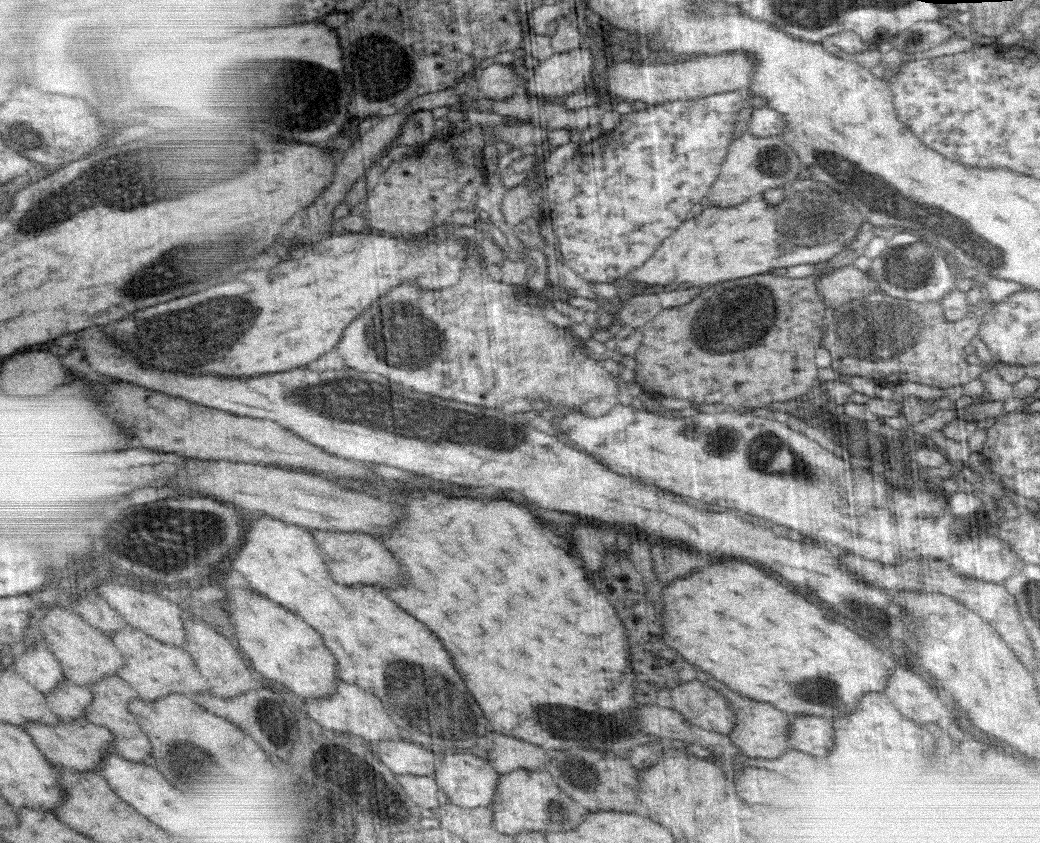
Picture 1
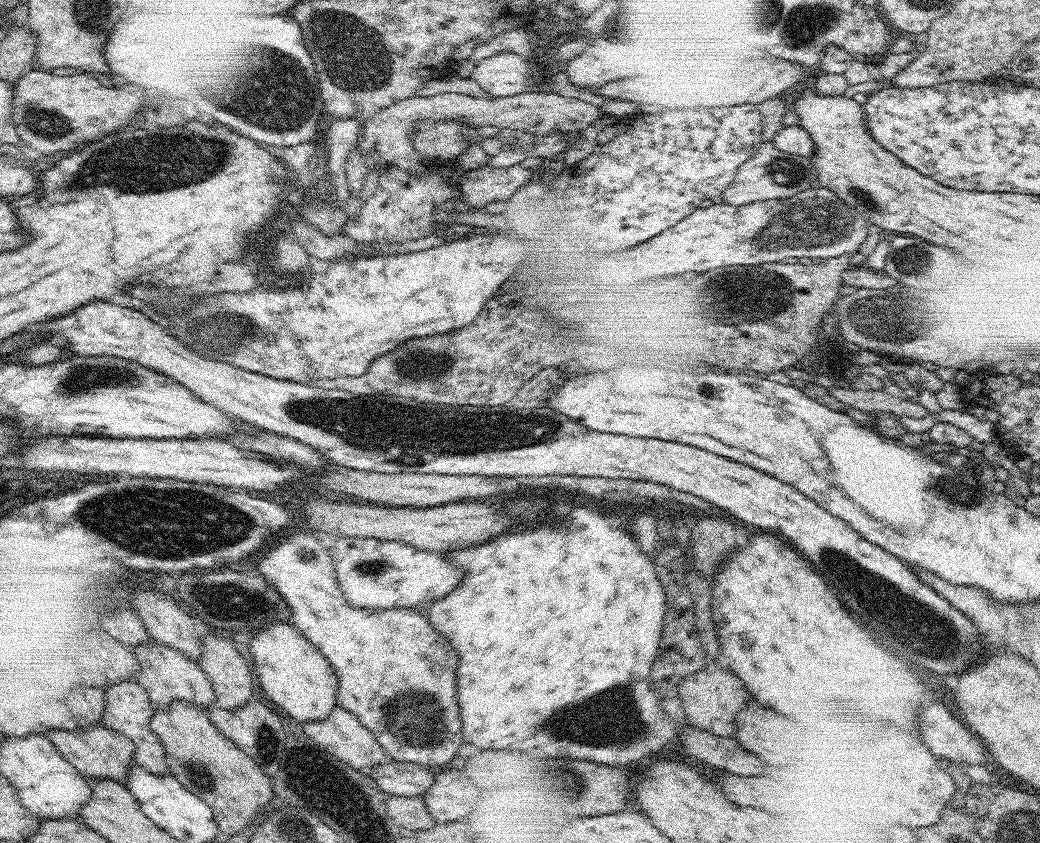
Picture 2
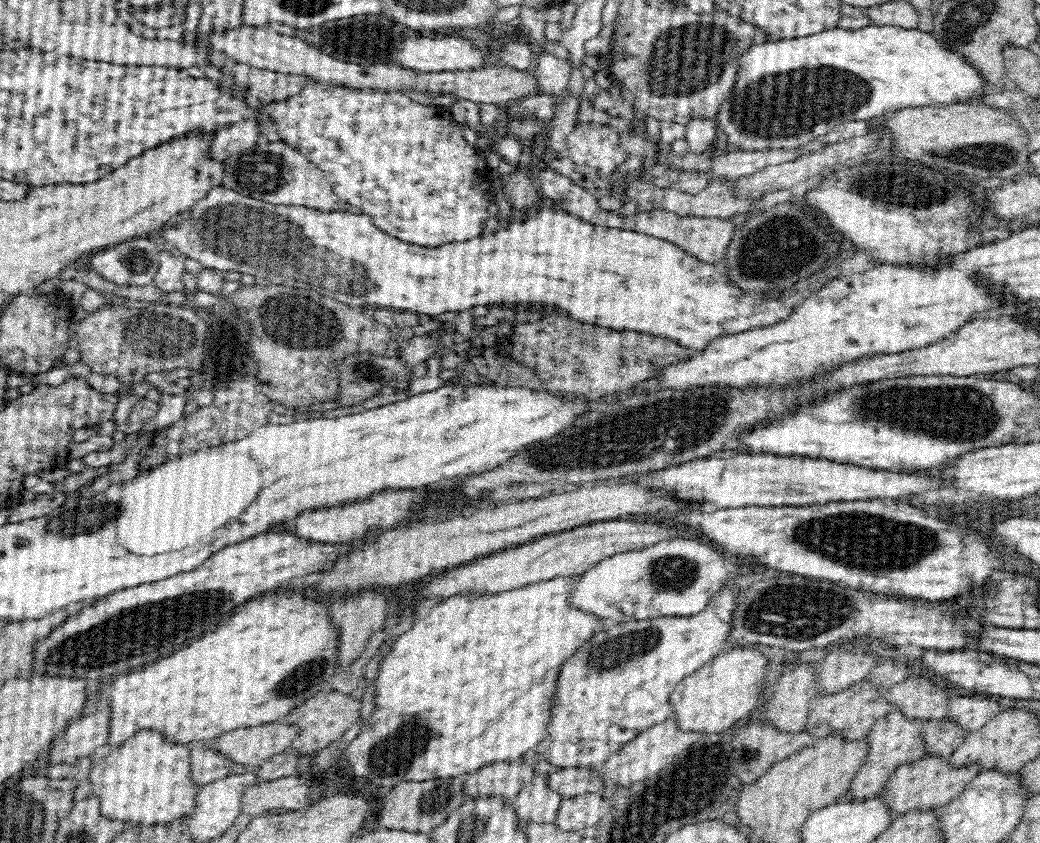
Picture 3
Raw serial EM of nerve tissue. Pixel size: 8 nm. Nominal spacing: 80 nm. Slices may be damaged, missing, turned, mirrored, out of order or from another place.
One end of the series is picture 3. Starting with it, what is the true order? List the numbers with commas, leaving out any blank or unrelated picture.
3, 2, 1

